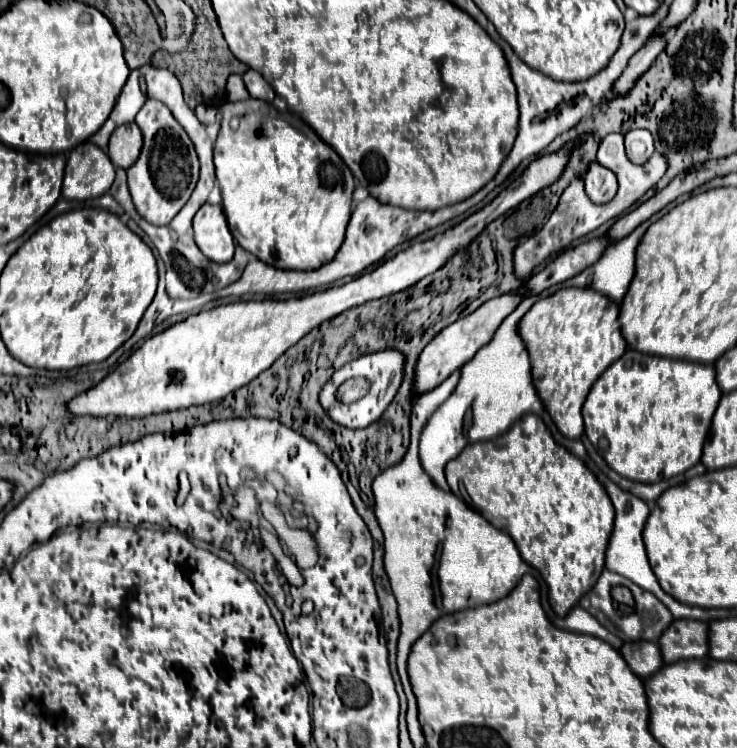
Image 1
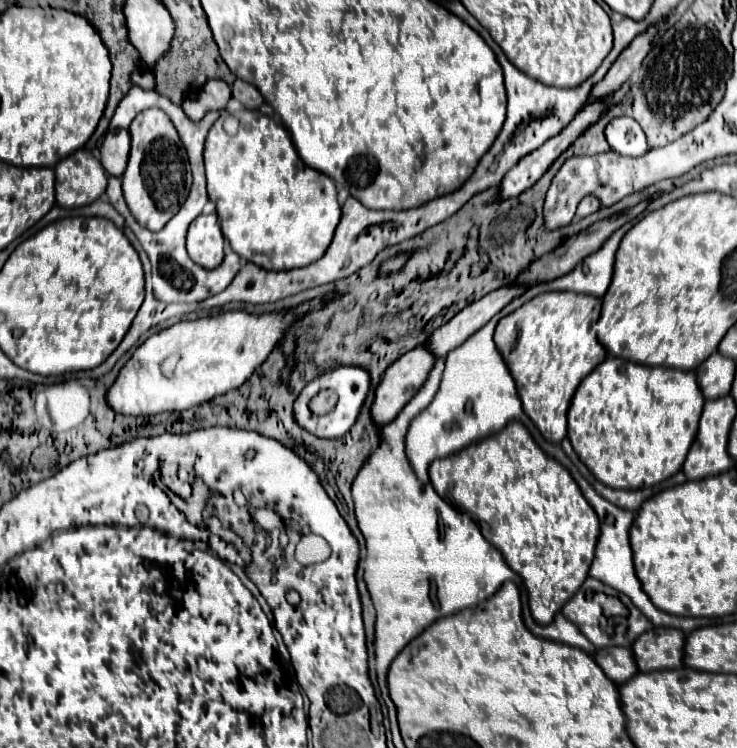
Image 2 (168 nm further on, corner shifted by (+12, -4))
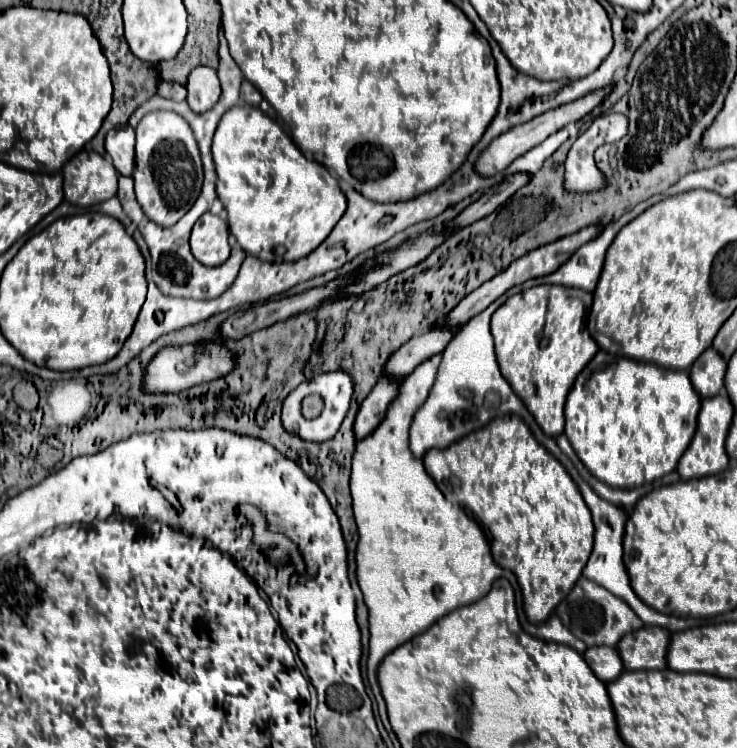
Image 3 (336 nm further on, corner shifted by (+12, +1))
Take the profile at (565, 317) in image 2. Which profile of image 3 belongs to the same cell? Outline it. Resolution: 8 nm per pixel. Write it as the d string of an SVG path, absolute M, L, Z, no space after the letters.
M544 284L510 296L492 316L494 350L500 370L540 428L550 436L564 432L566 396L576 376L598 352L598 344L586 326L590 308L590 292Z

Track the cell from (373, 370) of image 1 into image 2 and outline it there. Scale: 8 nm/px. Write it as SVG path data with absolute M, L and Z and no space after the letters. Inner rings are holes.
M344 365L344 367L338 367L338 369L334 369L334 371L326 371L324 375L316 377L314 381L310 381L310 383L302 389L302 393L298 395L298 399L294 401L294 417L296 417L296 423L298 423L302 429L306 429L308 433L312 433L312 435L316 435L316 437L320 437L320 439L338 439L338 437L342 437L342 435L356 423L356 417L358 417L358 413L360 413L360 405L364 403L364 397L366 397L366 393L368 393L368 389L370 389L370 377L368 377L368 373L366 373L364 369L360 369L360 367L348 367L348 365ZM322 389L332 389L332 391L336 391L338 403L336 403L336 407L334 407L332 413L328 413L328 415L324 415L324 417L316 417L316 415L308 409L308 401L310 401L318 391L322 391Z

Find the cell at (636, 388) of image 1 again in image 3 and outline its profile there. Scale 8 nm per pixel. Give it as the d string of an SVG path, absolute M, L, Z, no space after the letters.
M599 350L586 370L576 378L568 395L564 408L564 434L584 466L598 480L604 480L604 484L612 484L614 488L636 488L676 468L696 432L698 412L700 396L692 388L688 372L660 368Z

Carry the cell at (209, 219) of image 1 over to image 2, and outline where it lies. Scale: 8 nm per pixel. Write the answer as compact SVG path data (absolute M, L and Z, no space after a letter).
M216 213L200 215L192 221L186 239L188 255L204 269L216 269L224 259L224 235Z

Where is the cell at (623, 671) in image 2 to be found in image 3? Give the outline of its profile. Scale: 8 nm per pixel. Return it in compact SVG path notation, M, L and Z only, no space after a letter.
M608 646L588 648L584 652L584 660L592 668L592 672L602 682L606 682L606 684L612 682L612 680L616 680L616 676L620 676L622 670L624 670L624 666L620 662L620 654L616 652L616 648L608 648Z

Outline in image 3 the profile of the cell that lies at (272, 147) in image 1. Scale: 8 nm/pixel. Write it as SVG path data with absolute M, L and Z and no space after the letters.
M236 104L230 108L214 134L212 156L218 174L216 192L228 214L228 228L244 252L254 254L264 262L294 262L318 248L332 232L346 210L346 196L338 188L336 178L318 162L308 160L282 126L266 116L260 108Z

